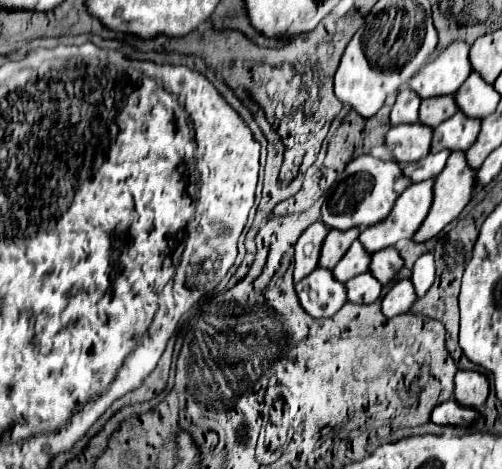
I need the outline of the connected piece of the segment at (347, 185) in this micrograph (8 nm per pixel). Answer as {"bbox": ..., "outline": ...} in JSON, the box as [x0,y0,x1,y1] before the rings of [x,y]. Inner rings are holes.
{"bbox":[321,155,409,229],"outline":[[[361,155],[351,159],[343,173],[331,185],[331,191],[321,205],[321,221],[333,229],[349,227],[369,227],[379,223],[389,215],[397,197],[409,187],[409,179],[403,177],[401,167],[395,161],[373,159],[371,155]]]}

